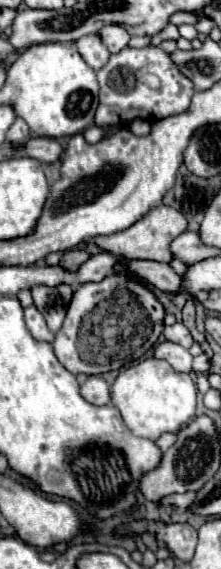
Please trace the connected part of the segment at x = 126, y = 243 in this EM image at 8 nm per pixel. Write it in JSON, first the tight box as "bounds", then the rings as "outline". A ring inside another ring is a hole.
{"bounds":[94,206,186,262],"outline":[[[156,206],[152,208],[142,220],[126,228],[124,232],[110,234],[110,236],[96,236],[94,242],[100,246],[104,252],[124,256],[124,258],[140,258],[140,260],[158,260],[158,262],[170,262],[172,252],[170,252],[170,242],[186,230],[186,218],[172,206]]]}

